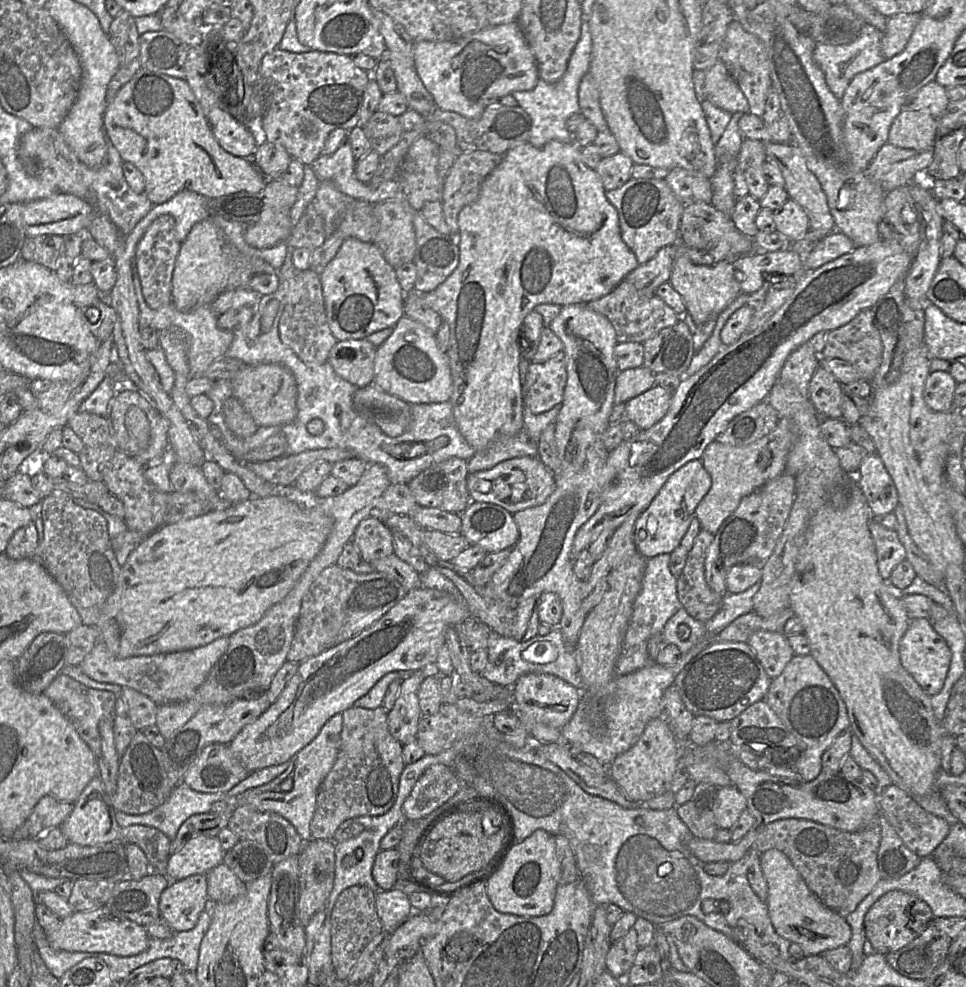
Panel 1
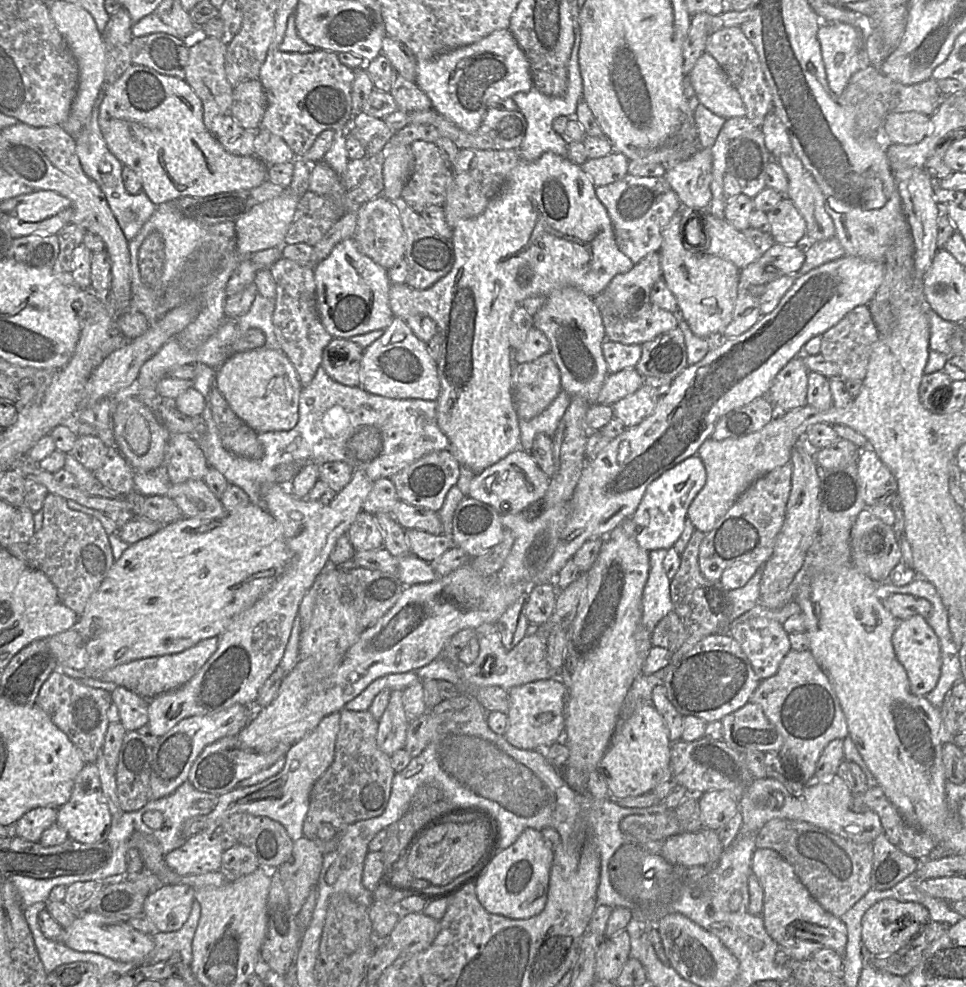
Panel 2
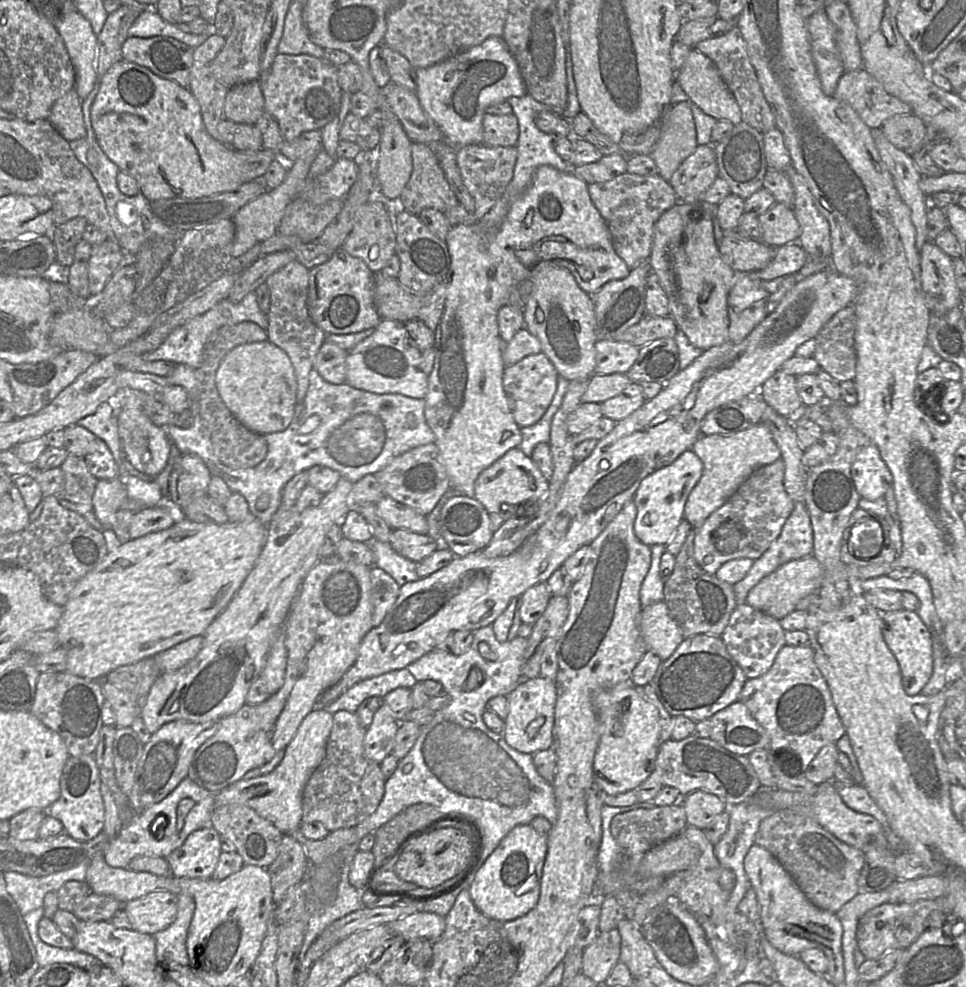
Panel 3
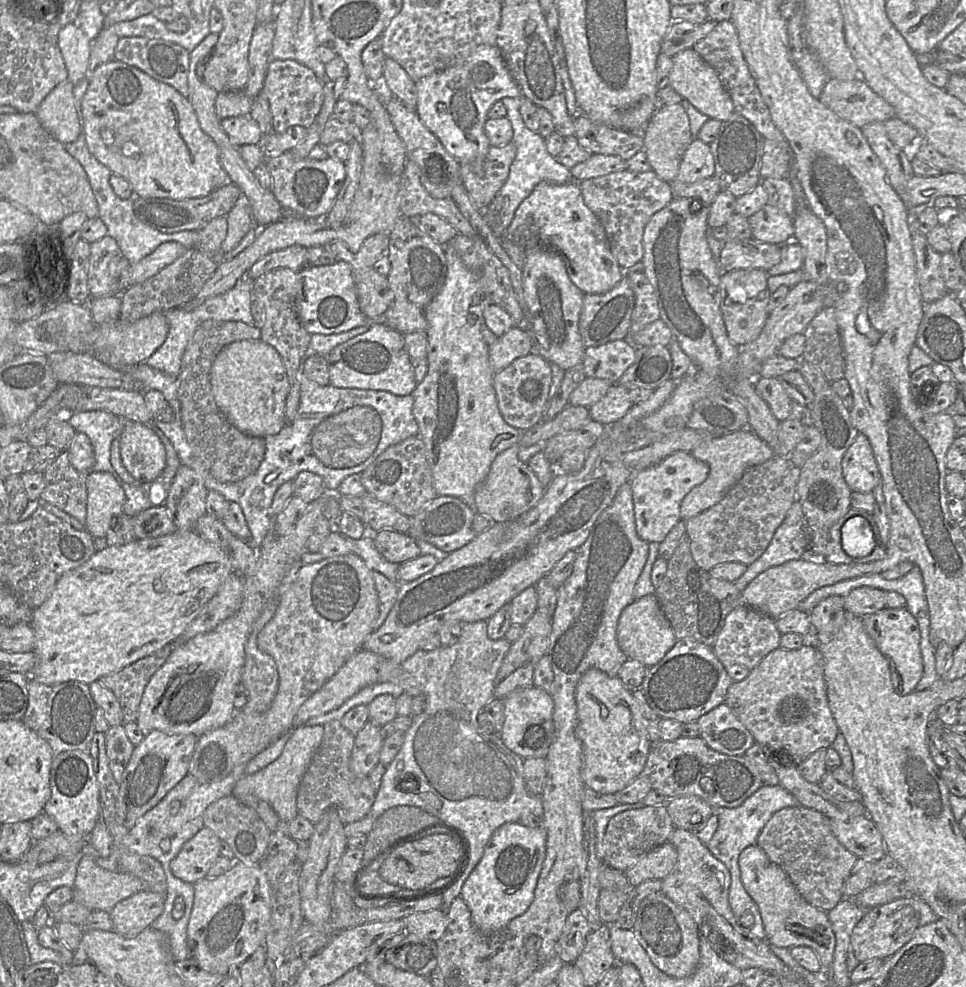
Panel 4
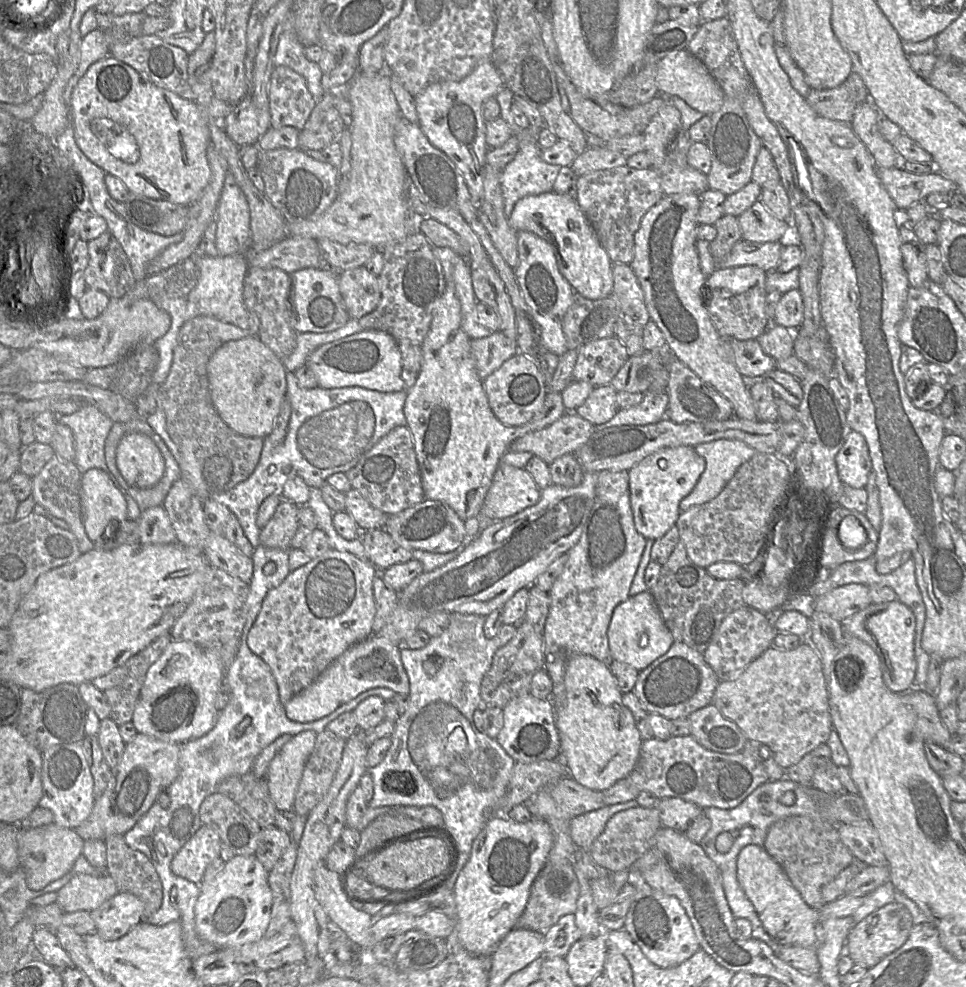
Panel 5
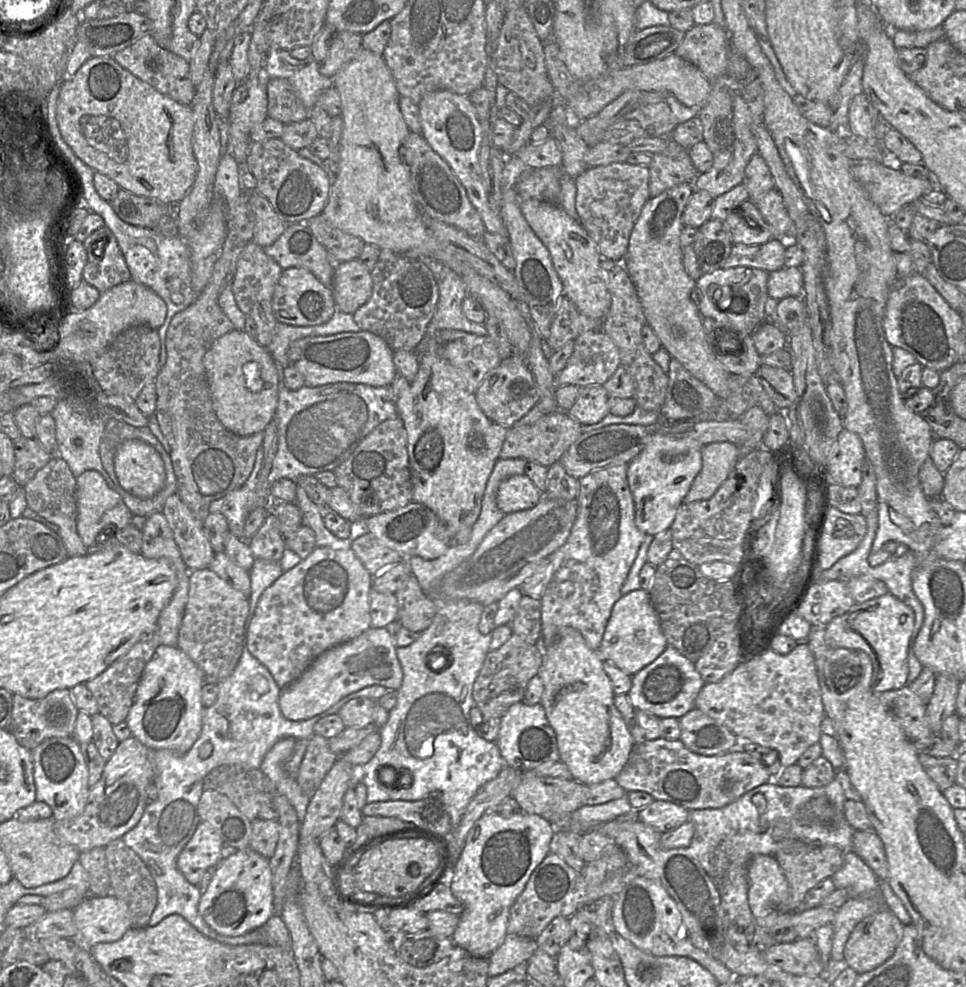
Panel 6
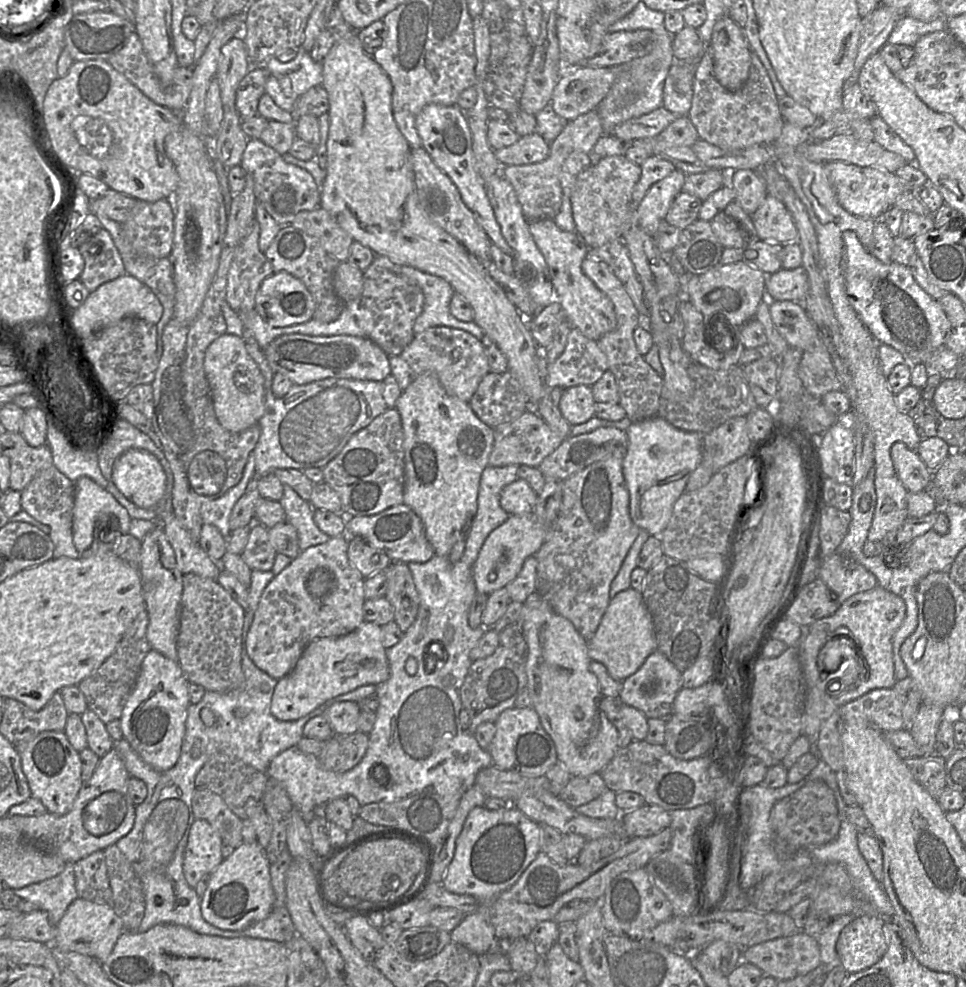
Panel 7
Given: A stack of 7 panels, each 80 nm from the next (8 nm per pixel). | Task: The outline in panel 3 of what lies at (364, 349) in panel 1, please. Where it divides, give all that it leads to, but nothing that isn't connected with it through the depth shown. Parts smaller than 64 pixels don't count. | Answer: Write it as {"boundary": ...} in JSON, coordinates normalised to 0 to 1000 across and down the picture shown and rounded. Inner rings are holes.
{"boundary":[[[336,347],[327,360],[324,374],[343,389],[357,389],[360,358],[361,355],[352,353],[346,348]]]}

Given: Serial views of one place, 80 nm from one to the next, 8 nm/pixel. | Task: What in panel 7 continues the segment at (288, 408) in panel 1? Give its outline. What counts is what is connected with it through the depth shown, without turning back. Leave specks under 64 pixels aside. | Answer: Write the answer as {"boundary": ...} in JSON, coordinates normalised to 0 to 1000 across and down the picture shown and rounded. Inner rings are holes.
{"boundary":[[[236,337],[227,340],[214,352],[210,372],[229,432],[239,438],[249,438],[266,431],[275,416],[276,393],[274,383],[257,359],[252,342]]]}

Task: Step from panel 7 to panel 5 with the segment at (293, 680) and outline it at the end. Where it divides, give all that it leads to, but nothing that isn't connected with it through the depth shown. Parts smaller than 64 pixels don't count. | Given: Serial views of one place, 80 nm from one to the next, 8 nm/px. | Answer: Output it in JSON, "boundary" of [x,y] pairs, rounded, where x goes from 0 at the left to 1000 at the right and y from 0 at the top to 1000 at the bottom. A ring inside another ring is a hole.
{"boundary":[[[386,641],[380,647],[361,656],[347,668],[320,696],[298,710],[294,714],[294,719],[301,730],[323,732],[343,723],[372,703],[392,696],[422,704],[424,691],[415,669],[414,657],[401,646]]]}

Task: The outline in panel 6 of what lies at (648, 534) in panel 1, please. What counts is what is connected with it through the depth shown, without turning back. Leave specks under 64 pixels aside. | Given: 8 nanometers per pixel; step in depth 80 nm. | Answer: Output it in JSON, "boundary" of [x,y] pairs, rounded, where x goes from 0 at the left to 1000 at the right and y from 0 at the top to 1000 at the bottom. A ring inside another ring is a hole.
{"boundary":[[[678,440],[649,471],[649,487],[656,509],[656,527],[666,541],[678,543],[694,536],[707,505],[727,475],[727,452],[716,444]]]}

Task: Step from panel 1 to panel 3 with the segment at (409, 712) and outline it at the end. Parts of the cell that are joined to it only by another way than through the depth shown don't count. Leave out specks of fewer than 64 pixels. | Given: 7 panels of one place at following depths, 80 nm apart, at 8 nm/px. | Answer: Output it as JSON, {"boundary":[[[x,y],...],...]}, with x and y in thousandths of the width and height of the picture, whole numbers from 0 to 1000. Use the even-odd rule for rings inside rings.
{"boundary":[[[395,714],[388,722],[385,733],[380,737],[377,760],[381,769],[394,773],[405,765],[414,732],[410,729],[401,714]]]}

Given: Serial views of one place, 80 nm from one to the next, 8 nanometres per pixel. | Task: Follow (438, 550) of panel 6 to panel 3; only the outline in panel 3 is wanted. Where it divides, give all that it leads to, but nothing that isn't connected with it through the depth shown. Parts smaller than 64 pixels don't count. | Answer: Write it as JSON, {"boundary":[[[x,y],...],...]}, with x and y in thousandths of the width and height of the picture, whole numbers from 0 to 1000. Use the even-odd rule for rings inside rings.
{"boundary":[[[472,502],[457,516],[454,534],[458,549],[471,563],[499,558],[510,538],[507,521],[490,503]]]}

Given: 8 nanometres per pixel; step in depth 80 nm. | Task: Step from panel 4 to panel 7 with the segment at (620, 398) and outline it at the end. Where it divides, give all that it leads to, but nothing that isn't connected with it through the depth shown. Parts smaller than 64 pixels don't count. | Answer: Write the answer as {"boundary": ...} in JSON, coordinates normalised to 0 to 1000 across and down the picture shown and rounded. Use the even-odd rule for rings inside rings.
{"boundary":[[[597,390],[584,394],[577,411],[589,430],[597,431],[615,422],[616,407],[612,391]]]}

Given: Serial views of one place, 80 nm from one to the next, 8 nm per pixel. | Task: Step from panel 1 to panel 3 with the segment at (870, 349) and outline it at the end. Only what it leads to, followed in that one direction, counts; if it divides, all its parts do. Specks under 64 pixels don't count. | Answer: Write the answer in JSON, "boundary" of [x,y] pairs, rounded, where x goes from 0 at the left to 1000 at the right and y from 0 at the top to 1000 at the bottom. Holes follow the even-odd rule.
{"boundary":[[[882,309],[869,314],[844,341],[842,363],[849,374],[869,387],[883,386],[887,359],[884,350],[886,318]]]}

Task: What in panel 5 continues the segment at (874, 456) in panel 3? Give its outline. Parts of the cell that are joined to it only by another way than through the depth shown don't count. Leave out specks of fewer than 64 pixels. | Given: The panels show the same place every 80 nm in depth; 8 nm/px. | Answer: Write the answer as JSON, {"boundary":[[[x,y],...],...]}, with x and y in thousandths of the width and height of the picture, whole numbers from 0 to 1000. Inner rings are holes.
{"boundary":[[[881,437],[864,463],[866,477],[873,490],[894,494],[903,476],[903,468],[895,444]]]}

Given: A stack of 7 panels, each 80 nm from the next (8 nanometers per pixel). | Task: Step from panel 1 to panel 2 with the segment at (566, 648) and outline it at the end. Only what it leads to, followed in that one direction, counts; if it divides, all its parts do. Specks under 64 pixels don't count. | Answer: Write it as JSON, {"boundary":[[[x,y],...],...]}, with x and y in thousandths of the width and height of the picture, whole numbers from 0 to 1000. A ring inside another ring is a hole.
{"boundary":[[[501,632],[492,637],[497,660],[493,669],[482,674],[468,674],[457,665],[444,673],[430,679],[434,689],[460,689],[472,694],[477,701],[480,693],[489,695],[517,695],[523,699],[559,688],[577,687],[578,680],[572,679],[565,668],[566,647],[563,642],[555,641],[542,645],[530,658],[525,658],[519,650],[518,642],[512,632]]]}

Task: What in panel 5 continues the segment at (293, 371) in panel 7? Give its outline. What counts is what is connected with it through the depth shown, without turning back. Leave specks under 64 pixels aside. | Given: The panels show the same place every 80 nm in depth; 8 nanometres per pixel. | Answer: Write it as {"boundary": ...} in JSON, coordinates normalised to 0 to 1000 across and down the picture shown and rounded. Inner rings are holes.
{"boundary":[[[379,333],[351,344],[334,349],[318,363],[319,369],[333,393],[372,391],[393,397],[419,395],[415,382],[416,365],[413,348],[402,337]]]}

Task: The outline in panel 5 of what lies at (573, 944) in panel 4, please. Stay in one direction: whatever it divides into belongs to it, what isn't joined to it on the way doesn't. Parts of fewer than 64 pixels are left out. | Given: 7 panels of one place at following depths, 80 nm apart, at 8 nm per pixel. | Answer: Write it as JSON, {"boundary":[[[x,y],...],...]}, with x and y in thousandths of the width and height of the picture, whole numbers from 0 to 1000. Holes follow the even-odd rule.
{"boundary":[[[584,927],[563,946],[563,968],[584,971],[590,959],[600,951],[601,945],[595,935],[595,927]]]}

